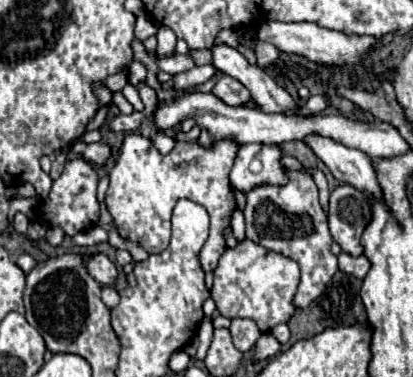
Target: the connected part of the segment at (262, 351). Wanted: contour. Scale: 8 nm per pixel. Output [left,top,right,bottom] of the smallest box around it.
[255,332,281,360]

